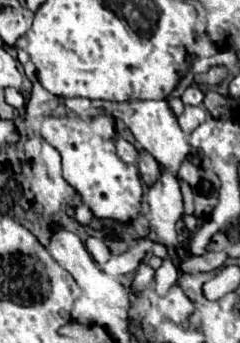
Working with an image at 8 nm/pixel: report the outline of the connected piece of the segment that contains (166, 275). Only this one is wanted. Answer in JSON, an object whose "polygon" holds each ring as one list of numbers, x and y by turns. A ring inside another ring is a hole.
{"polygon":[[163,259,161,267,155,271,155,291,159,295,167,295,167,291,177,283,179,271,175,265,171,265,169,259]]}

